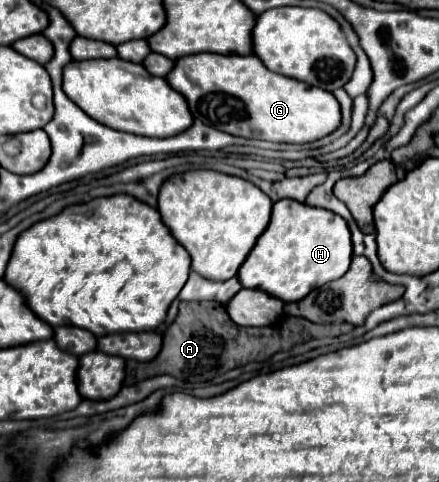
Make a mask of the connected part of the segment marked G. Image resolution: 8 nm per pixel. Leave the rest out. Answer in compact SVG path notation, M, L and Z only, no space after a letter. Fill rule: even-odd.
M196 53L174 61L174 69L166 75L172 89L182 93L188 101L194 119L206 121L230 135L260 139L260 137L282 137L288 141L278 143L310 143L332 133L340 125L340 105L336 97L320 87L310 87L296 79L268 71L256 55L216 55Z

